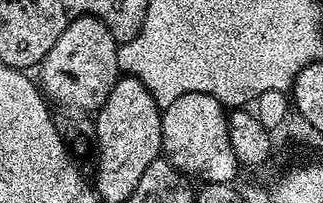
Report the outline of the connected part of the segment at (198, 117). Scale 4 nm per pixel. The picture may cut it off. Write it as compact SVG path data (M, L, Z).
M186 93L167 104L162 117L163 152L178 170L204 183L232 183L235 180L240 164L230 145L228 113L219 99L210 94Z

